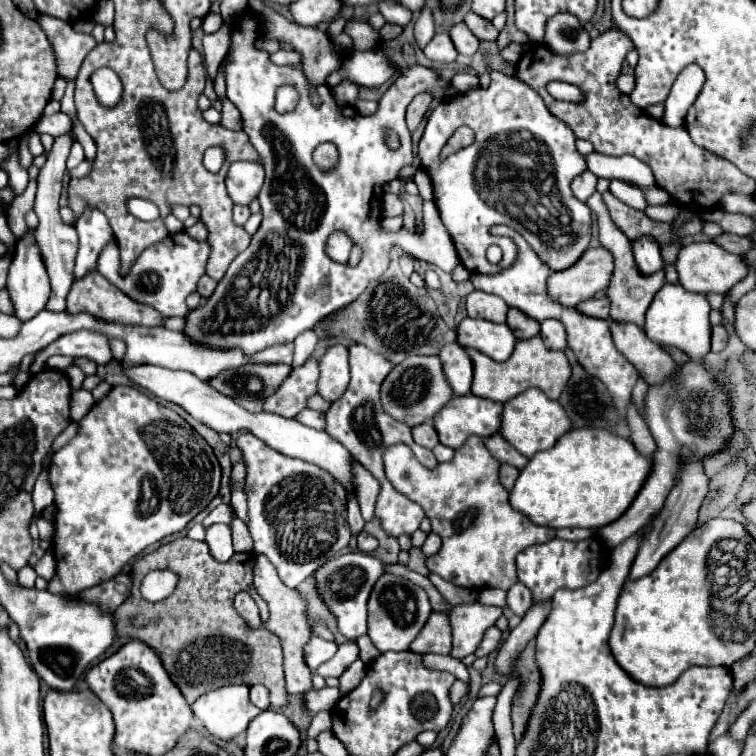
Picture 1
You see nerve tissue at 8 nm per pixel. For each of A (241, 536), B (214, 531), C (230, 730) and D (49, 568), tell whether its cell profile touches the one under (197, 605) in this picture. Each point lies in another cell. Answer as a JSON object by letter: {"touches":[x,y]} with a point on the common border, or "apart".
{"A":{"touches":[244,552]},"B":{"touches":[213,556]},"C":{"touches":[220,687]},"D":"apart"}

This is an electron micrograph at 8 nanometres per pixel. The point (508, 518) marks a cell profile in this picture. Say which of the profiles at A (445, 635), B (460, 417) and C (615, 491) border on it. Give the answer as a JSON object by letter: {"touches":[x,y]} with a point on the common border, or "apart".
{"A":"apart","B":{"touches":[467,439]},"C":{"touches":[526,515]}}

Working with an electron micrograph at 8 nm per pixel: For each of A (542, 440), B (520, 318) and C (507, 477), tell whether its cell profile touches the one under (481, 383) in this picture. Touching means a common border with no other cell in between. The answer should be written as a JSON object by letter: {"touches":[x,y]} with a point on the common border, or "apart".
{"A":{"touches":[528,389]},"B":{"touches":[529,337]},"C":"apart"}

